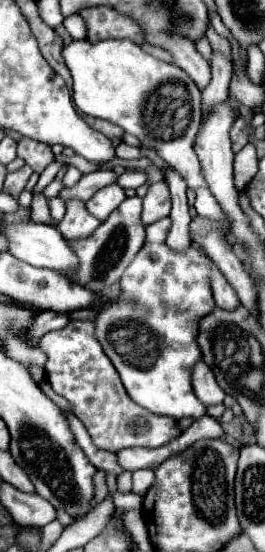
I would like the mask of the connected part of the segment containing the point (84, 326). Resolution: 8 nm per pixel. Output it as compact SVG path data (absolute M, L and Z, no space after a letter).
M70 321L66 329L50 331L40 339L40 349L48 355L46 379L50 381L52 389L70 401L74 415L84 423L94 445L100 449L120 451L132 445L160 447L168 443L180 433L176 421L154 415L126 397L120 377L102 351L94 329L96 327L92 321Z

